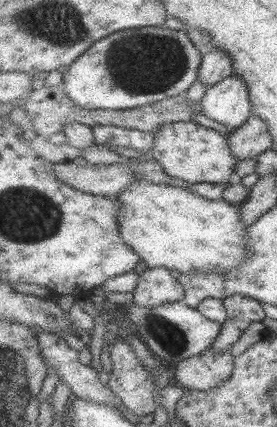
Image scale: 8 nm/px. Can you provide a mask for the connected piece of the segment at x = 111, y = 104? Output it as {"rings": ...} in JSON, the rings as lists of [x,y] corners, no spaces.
{"rings":[[[165,26],[127,29],[112,34],[92,45],[64,74],[62,86],[72,102],[85,109],[130,110],[188,92],[196,82],[203,61],[203,52],[189,38],[187,32],[169,30]]]}

